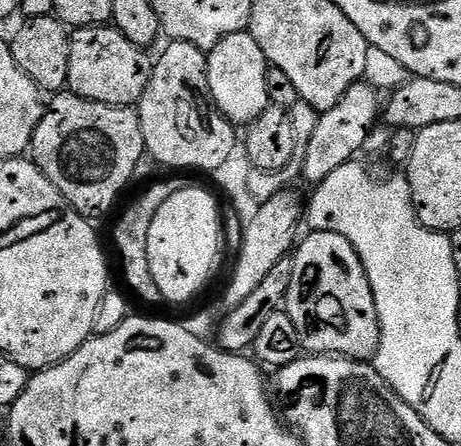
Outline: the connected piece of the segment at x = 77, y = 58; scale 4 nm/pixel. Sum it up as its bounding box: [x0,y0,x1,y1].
[69,25,153,107]

